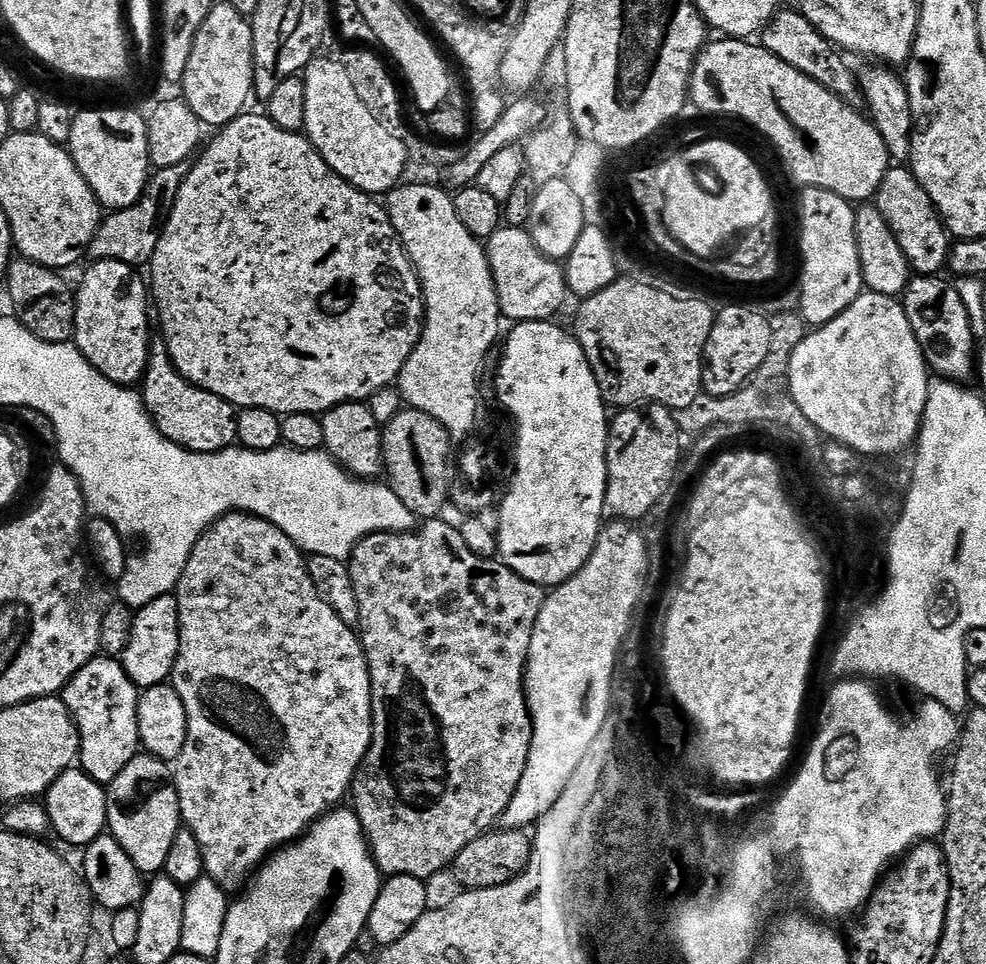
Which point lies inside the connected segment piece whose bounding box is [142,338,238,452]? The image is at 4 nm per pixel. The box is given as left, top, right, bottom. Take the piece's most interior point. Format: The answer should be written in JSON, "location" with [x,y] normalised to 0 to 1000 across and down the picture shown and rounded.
{"location":[196,434]}

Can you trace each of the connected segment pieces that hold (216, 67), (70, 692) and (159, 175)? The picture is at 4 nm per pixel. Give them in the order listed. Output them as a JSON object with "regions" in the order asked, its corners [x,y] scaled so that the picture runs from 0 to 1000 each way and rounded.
{"regions":[[[[233,2],[216,3],[209,23],[197,38],[193,64],[185,84],[185,103],[197,114],[204,130],[222,135],[248,119],[252,103],[258,100],[258,39],[253,18],[246,17]]],[[[104,678],[87,687],[65,713],[63,725],[77,748],[81,762],[80,796],[99,812],[113,815],[122,809],[124,799],[143,779],[140,757],[140,728],[142,718],[131,703],[121,684]]],[[[190,169],[157,175],[150,184],[150,192],[146,195],[144,205],[140,205],[136,214],[111,219],[104,225],[101,238],[89,252],[88,269],[93,272],[115,270],[135,276],[149,275],[156,259],[160,259],[162,242],[166,240],[166,232],[174,221],[174,215],[181,205],[181,197],[185,197],[185,189],[191,184],[191,176]]]]}

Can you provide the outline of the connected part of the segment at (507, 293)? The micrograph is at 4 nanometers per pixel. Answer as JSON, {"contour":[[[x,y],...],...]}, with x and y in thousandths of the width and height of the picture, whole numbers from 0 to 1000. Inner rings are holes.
{"contour":[[[509,234],[493,251],[495,275],[501,288],[501,297],[507,314],[507,327],[512,333],[526,334],[528,332],[560,332],[563,324],[572,315],[572,307],[577,306],[576,294],[572,287],[569,271],[560,270],[546,255],[542,255],[542,247],[534,235],[515,237]]]}

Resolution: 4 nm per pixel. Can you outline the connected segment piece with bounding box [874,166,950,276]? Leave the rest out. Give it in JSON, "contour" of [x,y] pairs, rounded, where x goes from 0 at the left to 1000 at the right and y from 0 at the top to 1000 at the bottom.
{"contour":[[[902,173],[888,199],[886,211],[895,226],[899,226],[903,239],[907,239],[907,247],[911,247],[911,255],[915,255],[915,263],[919,263],[922,279],[926,283],[947,286],[958,281],[963,256],[961,239],[953,228],[947,210],[943,210],[943,201],[935,197],[931,185],[920,173]]]}

